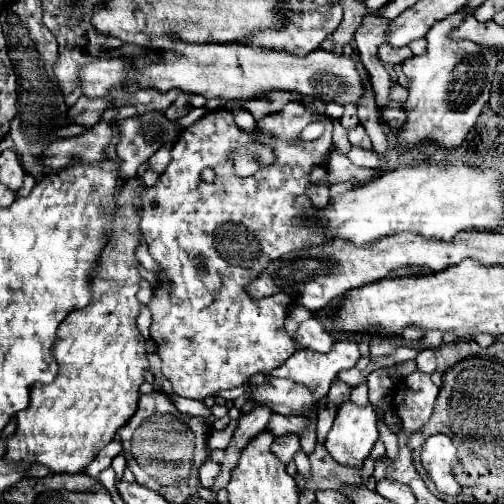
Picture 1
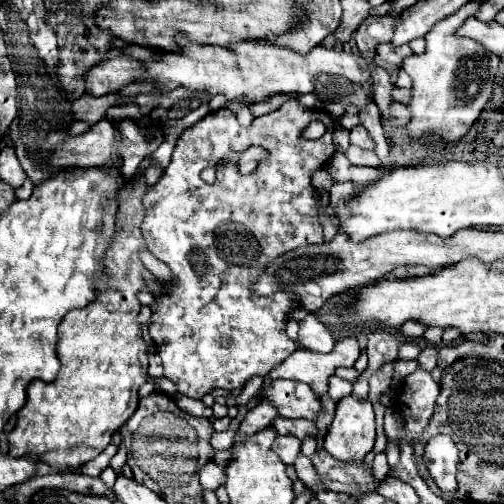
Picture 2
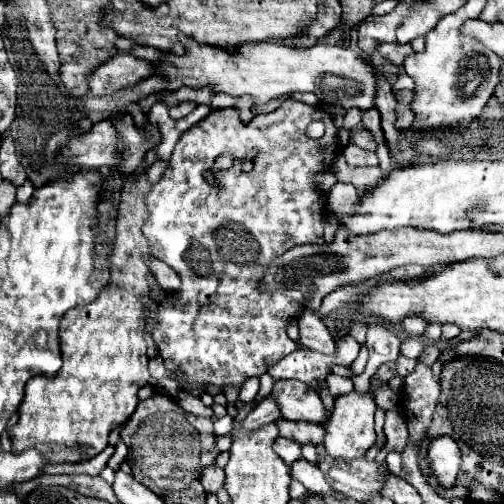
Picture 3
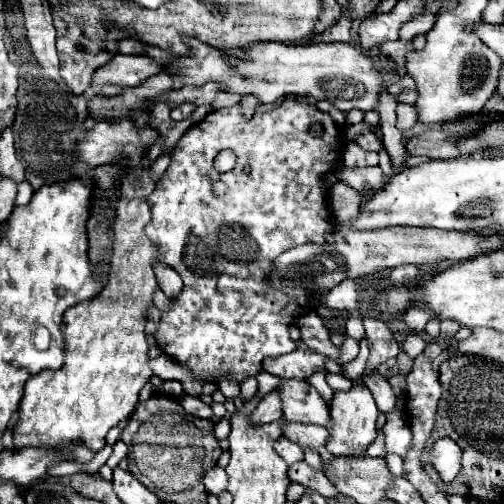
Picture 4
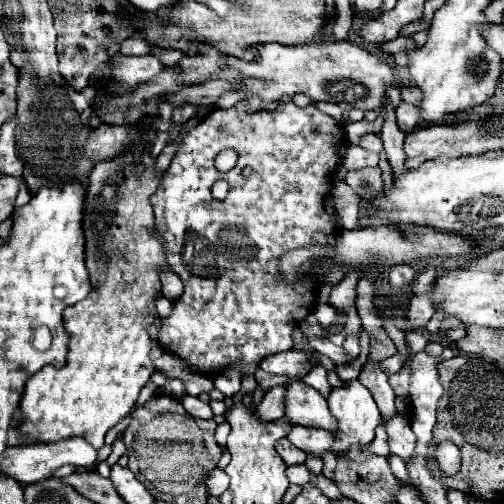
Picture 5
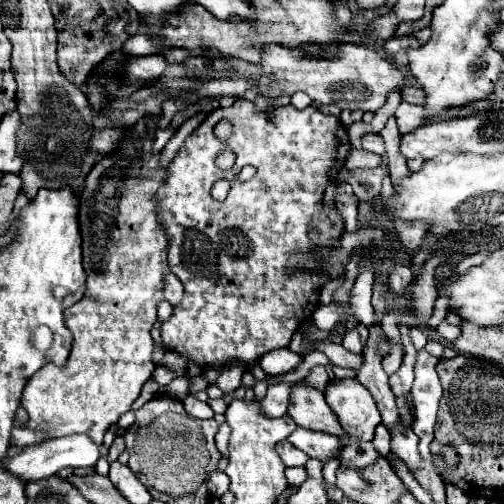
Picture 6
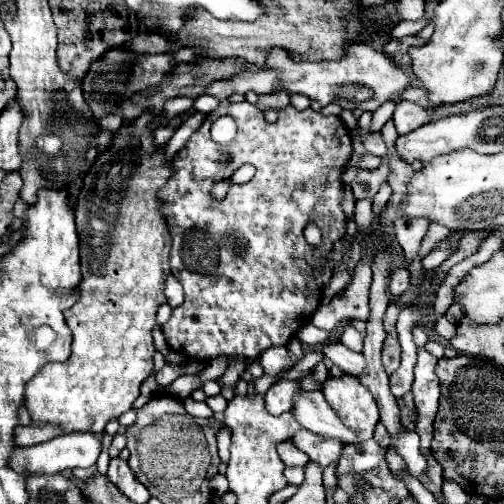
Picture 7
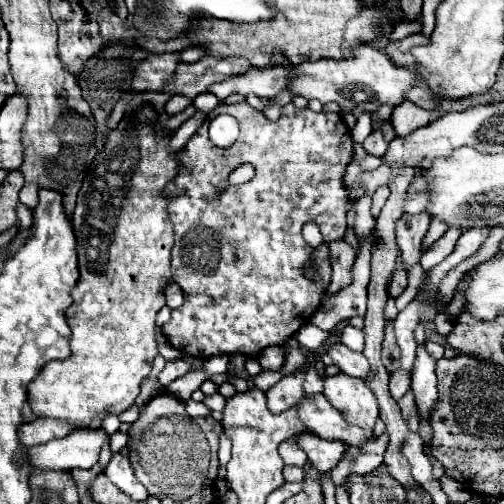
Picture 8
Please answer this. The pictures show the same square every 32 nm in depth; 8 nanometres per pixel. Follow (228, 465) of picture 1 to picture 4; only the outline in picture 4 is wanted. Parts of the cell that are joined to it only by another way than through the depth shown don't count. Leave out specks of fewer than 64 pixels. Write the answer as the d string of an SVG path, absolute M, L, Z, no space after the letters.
M274 390L266 398L260 400L258 408L248 416L248 424L252 424L252 426L256 426L256 424L268 424L268 422L276 422L280 418L282 418L280 394Z

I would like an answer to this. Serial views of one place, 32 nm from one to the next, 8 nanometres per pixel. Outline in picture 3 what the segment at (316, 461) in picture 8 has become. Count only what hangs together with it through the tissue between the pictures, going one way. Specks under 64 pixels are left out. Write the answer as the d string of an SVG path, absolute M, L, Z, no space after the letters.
M282 418L282 420L276 420L276 424L278 424L278 430L282 436L294 438L300 444L304 444L304 442L322 444L322 440L326 436L326 430L320 424L312 424L312 422L302 422L302 420L290 422L290 420Z

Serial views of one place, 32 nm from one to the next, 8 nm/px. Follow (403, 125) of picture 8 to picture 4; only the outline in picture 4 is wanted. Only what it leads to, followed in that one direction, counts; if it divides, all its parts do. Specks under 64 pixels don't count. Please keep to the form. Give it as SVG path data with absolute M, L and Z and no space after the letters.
M398 104L398 122L396 126L400 130L408 130L416 124L416 108L412 108L410 104Z

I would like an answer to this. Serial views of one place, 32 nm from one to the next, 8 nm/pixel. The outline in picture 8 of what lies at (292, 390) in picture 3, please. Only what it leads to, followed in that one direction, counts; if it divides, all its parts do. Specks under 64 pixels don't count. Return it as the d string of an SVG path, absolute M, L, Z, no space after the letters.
M322 394L300 398L296 410L300 422L324 440L340 440L346 446L360 446L366 442L362 428L346 424L344 416L340 416L340 412L336 412Z

